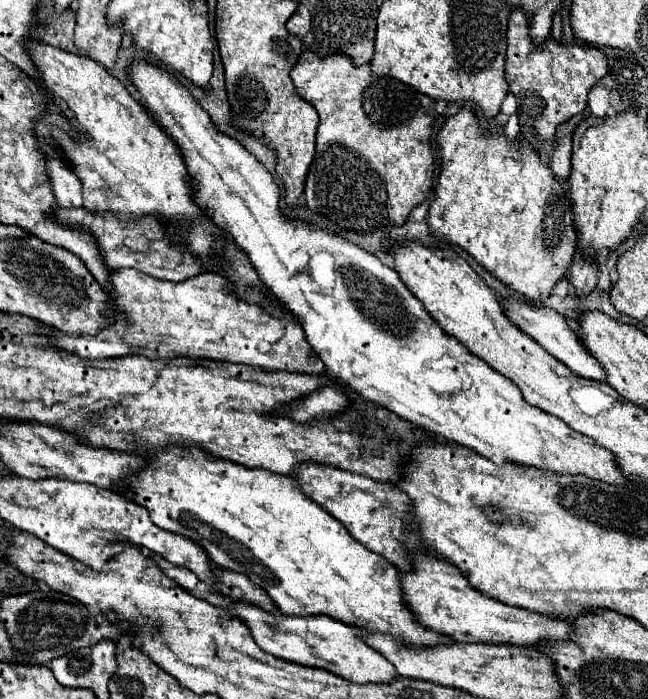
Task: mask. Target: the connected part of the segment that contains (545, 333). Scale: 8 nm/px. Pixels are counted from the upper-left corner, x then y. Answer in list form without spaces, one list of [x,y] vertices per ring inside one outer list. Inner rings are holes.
[[[502,300],[502,308],[516,326],[520,326],[528,336],[532,336],[548,354],[552,354],[556,360],[564,362],[576,376],[606,382],[606,370],[600,368],[600,362],[588,352],[588,348],[580,340],[578,332],[566,322],[566,318],[562,314],[558,314],[550,308],[542,308],[542,306],[534,306],[534,304],[520,304],[514,300]]]

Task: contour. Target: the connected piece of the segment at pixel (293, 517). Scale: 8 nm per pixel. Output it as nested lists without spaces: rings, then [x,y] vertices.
[[[168,446],[148,456],[146,472],[134,476],[128,488],[134,502],[150,510],[150,518],[156,526],[194,540],[206,550],[214,564],[246,574],[268,592],[282,614],[328,614],[346,624],[400,636],[412,646],[450,642],[450,638],[422,628],[404,606],[398,588],[398,568],[354,540],[334,516],[304,496],[300,486],[288,476],[262,468],[244,468],[222,458],[212,458],[198,448]]]

